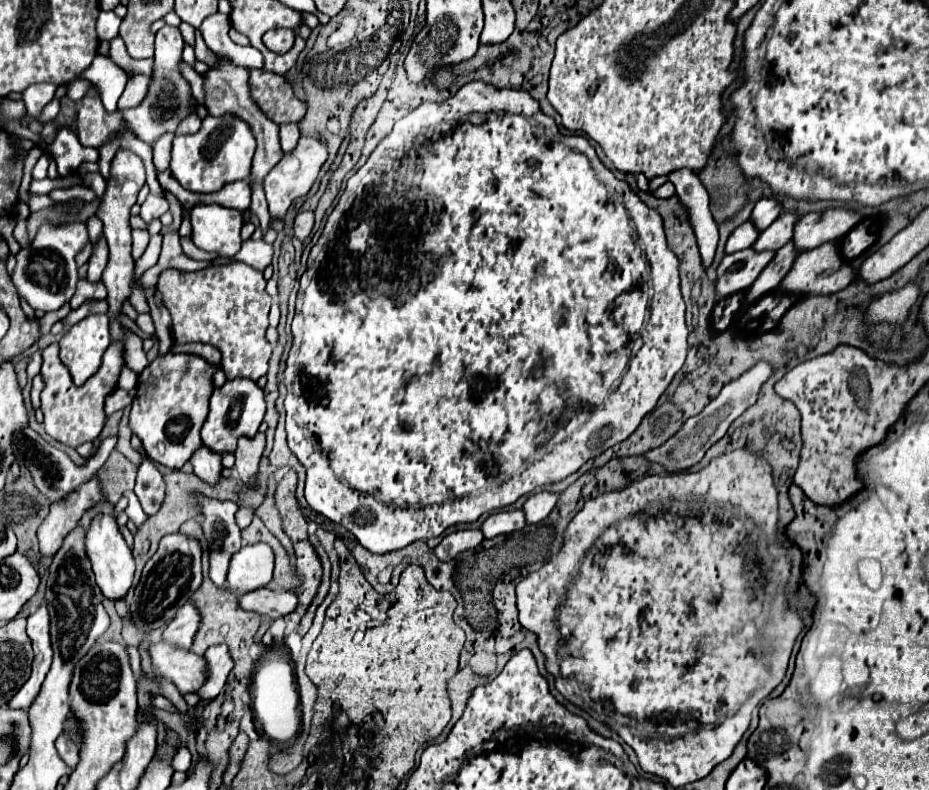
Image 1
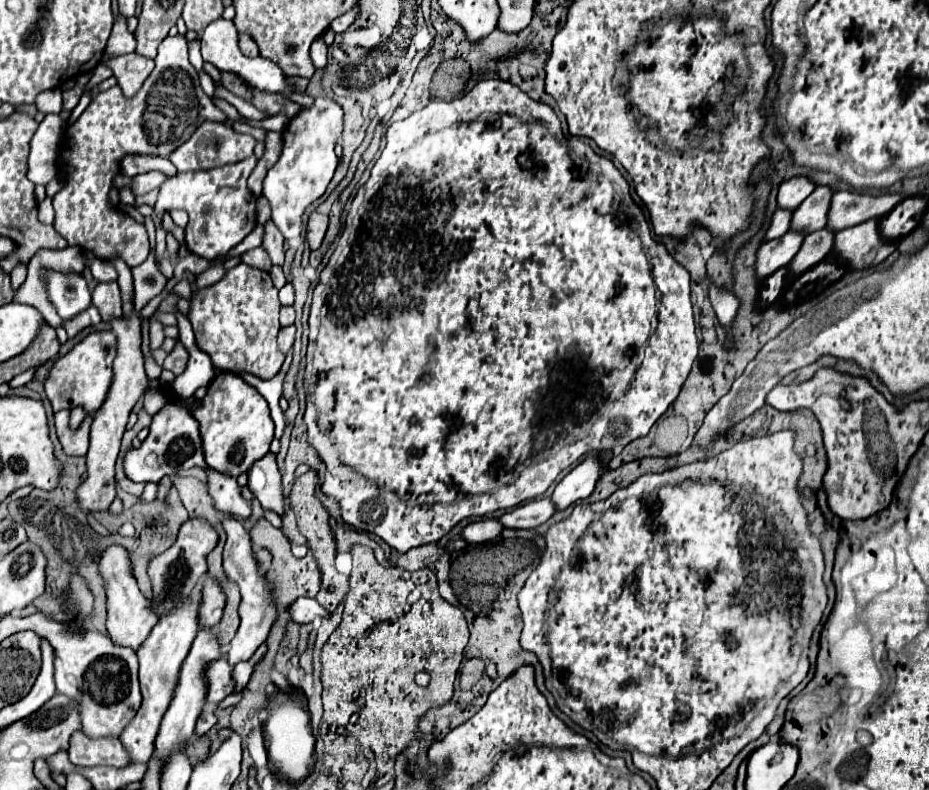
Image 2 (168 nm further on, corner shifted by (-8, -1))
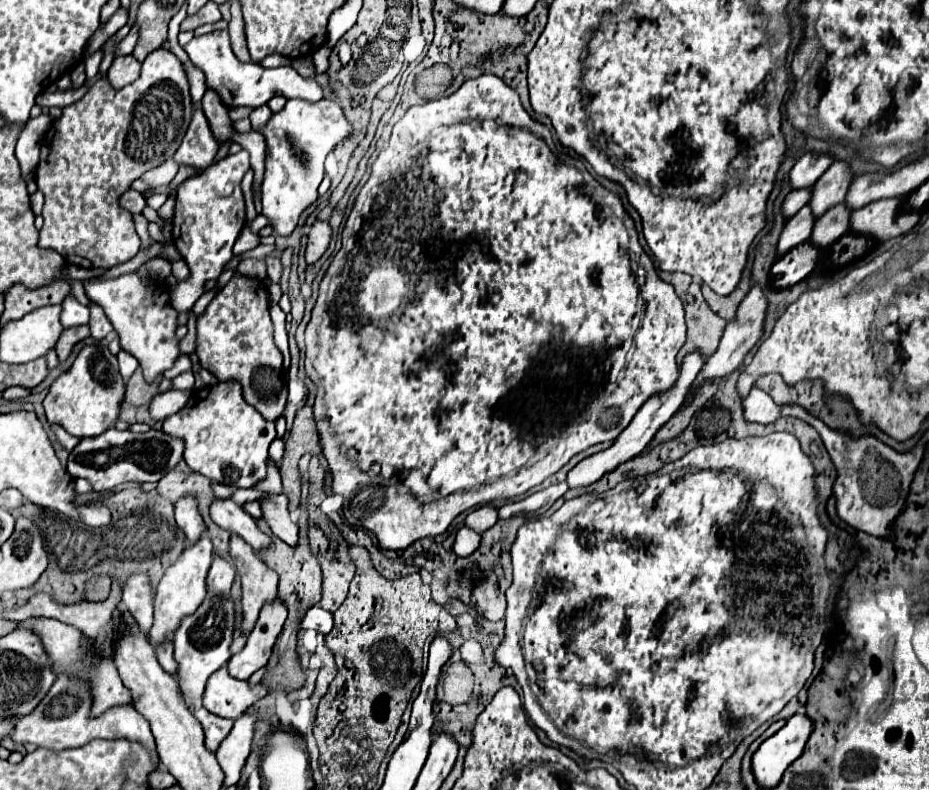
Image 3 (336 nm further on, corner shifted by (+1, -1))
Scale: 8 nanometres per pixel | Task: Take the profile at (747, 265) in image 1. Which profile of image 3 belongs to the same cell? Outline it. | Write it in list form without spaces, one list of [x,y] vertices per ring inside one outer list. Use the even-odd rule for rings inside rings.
[[[803,207],[797,215],[793,215],[793,219],[789,219],[779,235],[779,243],[777,243],[777,257],[785,255],[785,251],[791,251],[793,247],[797,247],[799,243],[807,241],[811,235],[811,227],[815,223],[815,217],[811,213],[809,207]]]

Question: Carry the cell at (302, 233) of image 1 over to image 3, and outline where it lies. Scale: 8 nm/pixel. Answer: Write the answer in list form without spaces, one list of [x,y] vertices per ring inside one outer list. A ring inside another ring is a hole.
[[[315,221],[311,225],[311,233],[307,239],[307,249],[305,249],[305,259],[307,263],[315,263],[327,249],[331,239],[331,227],[327,221]]]

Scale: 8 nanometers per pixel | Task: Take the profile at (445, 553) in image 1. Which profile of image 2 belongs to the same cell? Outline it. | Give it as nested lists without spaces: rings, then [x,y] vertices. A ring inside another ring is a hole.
[[[480,519],[480,521],[474,521],[470,523],[462,537],[470,543],[470,545],[478,545],[478,543],[486,543],[486,541],[492,541],[500,535],[502,531],[502,523],[498,519]]]

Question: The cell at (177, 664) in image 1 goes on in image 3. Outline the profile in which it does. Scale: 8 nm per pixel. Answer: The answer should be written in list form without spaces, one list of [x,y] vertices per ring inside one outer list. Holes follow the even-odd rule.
[[[221,667],[203,695],[203,707],[215,715],[233,719],[245,713],[251,705],[255,705],[267,693],[265,685],[249,687],[247,681],[239,681],[227,673],[227,667]]]

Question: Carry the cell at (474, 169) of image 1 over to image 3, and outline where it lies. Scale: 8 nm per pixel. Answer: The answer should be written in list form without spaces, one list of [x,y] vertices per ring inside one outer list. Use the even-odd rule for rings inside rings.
[[[495,75],[469,79],[459,91],[445,99],[411,107],[405,117],[395,123],[387,149],[383,149],[371,165],[371,177],[363,185],[347,217],[341,249],[331,261],[329,273],[333,273],[333,277],[319,327],[319,353],[313,361],[315,373],[307,373],[317,387],[313,417],[323,455],[329,463],[333,479],[331,489],[345,497],[345,521],[371,531],[379,539],[381,549],[407,549],[419,539],[445,533],[451,521],[465,509],[513,499],[541,485],[579,451],[603,441],[613,441],[649,397],[669,391],[679,377],[675,357],[687,341],[687,325],[683,303],[675,289],[671,283],[657,277],[651,258],[639,244],[637,231],[633,229],[627,235],[621,219],[617,219],[609,207],[603,209],[593,197],[593,187],[585,183],[581,171],[565,165],[547,147],[543,139],[551,137],[551,131],[547,127],[531,127],[533,131],[521,129],[519,125],[523,121],[537,123],[523,109],[519,95]],[[545,349],[547,401],[543,387],[535,383],[545,363]]]

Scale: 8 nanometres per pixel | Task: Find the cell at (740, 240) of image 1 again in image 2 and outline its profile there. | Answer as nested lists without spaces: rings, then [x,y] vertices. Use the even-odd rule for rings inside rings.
[[[778,209],[774,213],[774,217],[772,217],[772,223],[770,223],[770,229],[766,233],[766,239],[778,239],[778,237],[782,237],[788,231],[788,227],[790,227],[790,219],[792,219],[792,211]]]

